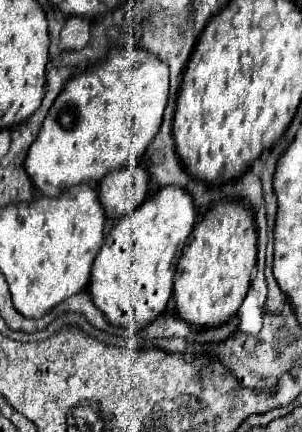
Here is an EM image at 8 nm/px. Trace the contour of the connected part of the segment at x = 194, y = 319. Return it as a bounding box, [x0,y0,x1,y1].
[173,201,257,327]

